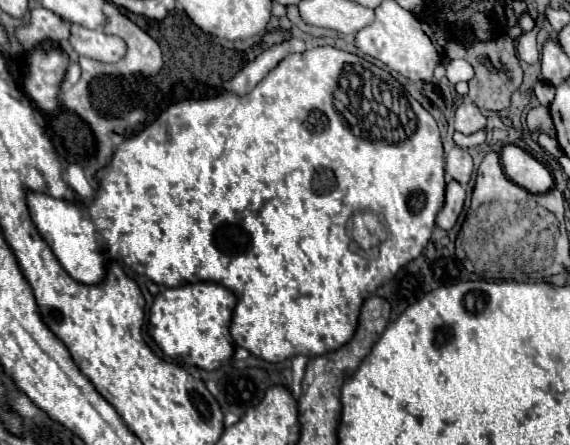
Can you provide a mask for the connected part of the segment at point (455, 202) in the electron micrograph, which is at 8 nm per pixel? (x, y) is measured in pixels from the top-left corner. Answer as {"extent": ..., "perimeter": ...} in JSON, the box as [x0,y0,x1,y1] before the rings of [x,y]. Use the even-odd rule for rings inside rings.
{"extent":[436,180,466,230],"perimeter":[[[450,180],[450,182],[446,184],[444,206],[442,206],[442,210],[438,212],[438,216],[436,216],[436,222],[438,222],[438,226],[440,226],[442,230],[450,230],[450,228],[456,224],[456,220],[458,220],[458,216],[460,216],[460,212],[462,212],[462,206],[464,206],[464,198],[466,198],[464,188],[462,188],[458,182]]]}

